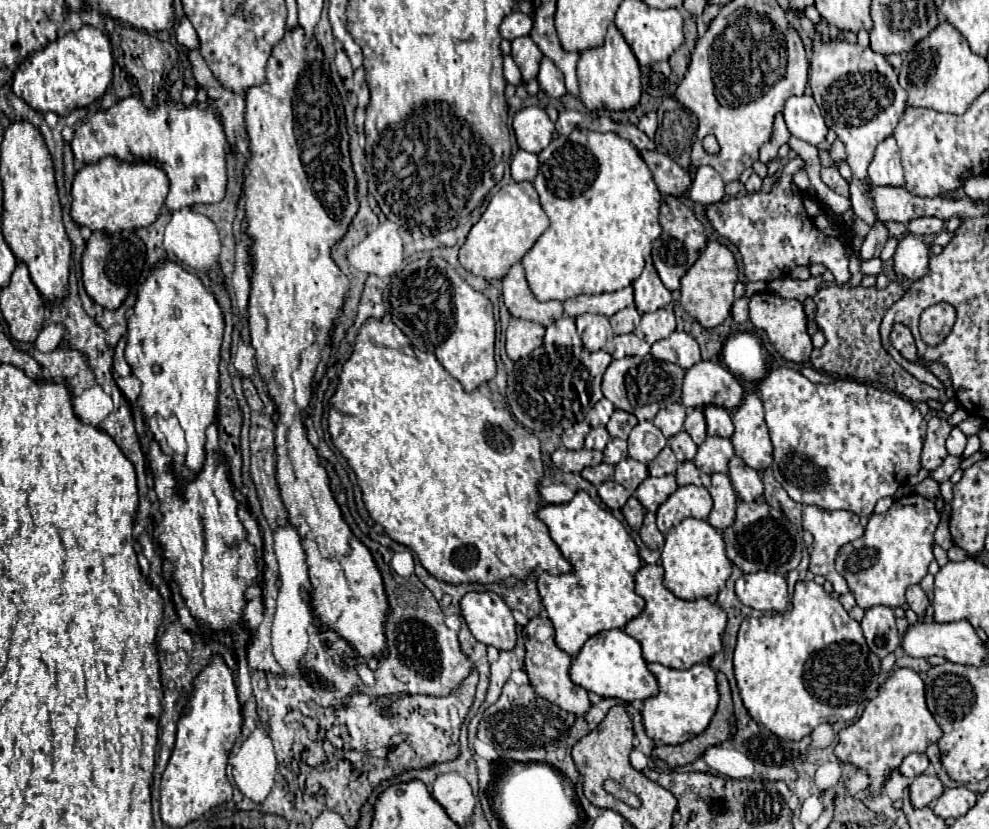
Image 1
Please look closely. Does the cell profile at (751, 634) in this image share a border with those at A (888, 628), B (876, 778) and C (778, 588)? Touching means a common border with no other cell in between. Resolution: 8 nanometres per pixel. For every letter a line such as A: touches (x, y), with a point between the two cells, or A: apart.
A: touches (867, 643)
B: touches (875, 695)
C: touches (782, 612)

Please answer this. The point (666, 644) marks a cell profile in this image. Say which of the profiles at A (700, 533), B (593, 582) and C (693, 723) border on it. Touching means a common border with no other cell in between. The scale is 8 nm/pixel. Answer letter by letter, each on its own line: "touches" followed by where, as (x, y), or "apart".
A: touches (674, 593)
B: touches (640, 597)
C: touches (678, 669)

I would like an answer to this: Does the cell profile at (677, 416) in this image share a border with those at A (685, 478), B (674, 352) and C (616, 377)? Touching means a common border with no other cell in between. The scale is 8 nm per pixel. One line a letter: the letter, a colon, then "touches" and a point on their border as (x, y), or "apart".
A: apart
B: apart
C: touches (664, 407)

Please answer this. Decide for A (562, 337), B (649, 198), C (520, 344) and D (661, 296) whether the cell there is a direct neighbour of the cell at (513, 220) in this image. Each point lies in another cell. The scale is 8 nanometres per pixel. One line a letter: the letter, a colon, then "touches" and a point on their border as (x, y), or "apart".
A: apart
B: touches (546, 215)
C: apart
D: apart

